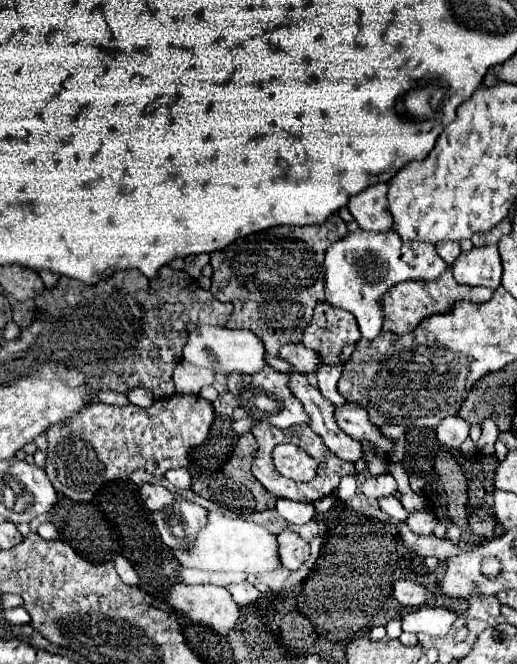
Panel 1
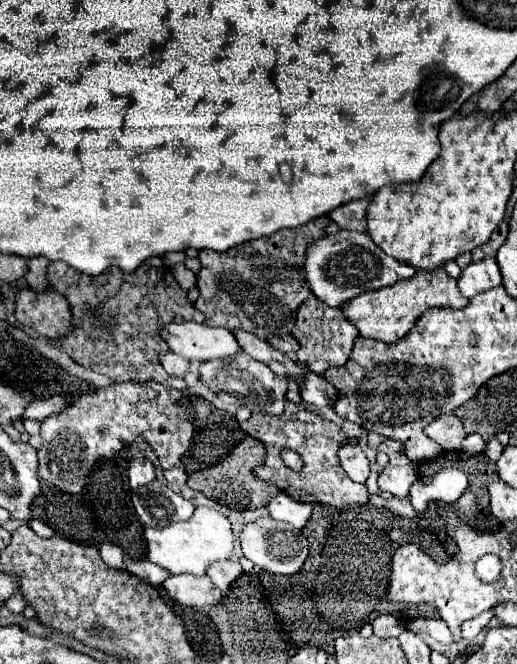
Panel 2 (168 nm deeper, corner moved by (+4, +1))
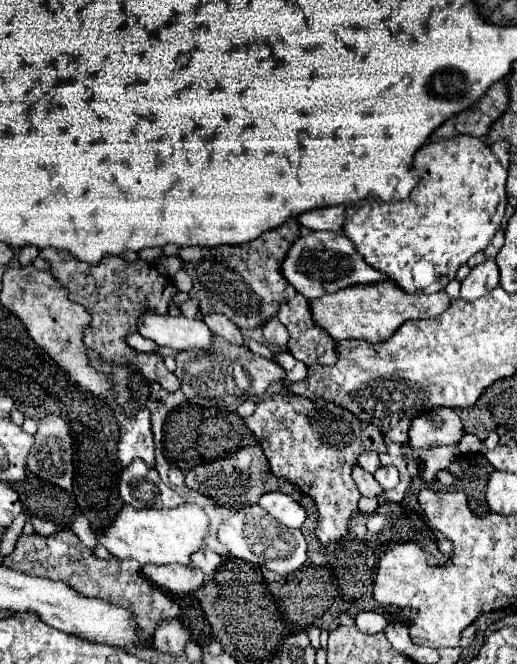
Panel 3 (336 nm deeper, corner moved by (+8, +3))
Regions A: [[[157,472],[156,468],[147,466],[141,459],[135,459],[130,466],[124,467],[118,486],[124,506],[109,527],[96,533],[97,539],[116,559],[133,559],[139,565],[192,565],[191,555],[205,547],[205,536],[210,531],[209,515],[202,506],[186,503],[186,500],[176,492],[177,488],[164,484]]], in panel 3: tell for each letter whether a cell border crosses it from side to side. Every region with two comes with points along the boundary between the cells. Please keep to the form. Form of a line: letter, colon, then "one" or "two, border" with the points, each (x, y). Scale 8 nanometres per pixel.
A: two, border (124, 503), (132, 505), (137, 509), (163, 509), (185, 503)

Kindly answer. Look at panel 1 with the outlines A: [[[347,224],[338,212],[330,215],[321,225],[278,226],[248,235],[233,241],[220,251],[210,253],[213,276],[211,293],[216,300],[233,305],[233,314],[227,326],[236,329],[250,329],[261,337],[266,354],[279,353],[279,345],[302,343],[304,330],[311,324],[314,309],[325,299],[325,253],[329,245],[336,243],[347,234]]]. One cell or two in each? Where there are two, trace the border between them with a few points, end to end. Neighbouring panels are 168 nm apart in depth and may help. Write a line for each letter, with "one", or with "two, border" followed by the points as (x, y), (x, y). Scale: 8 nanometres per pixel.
A: one

